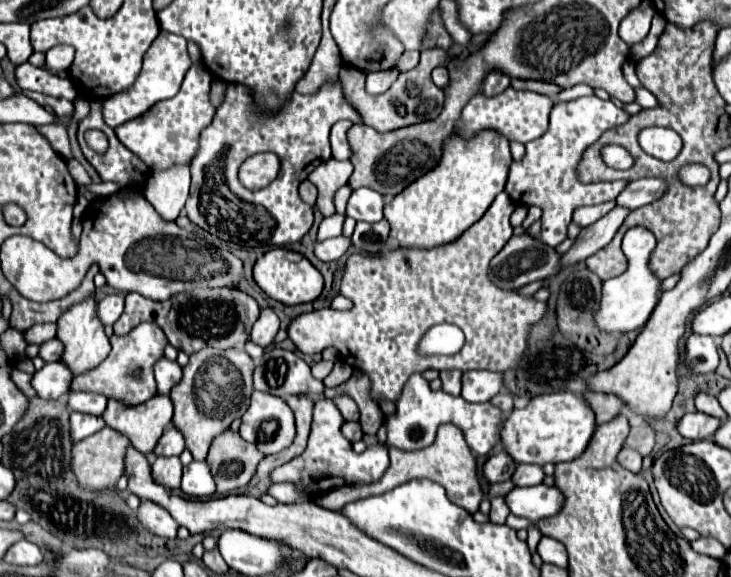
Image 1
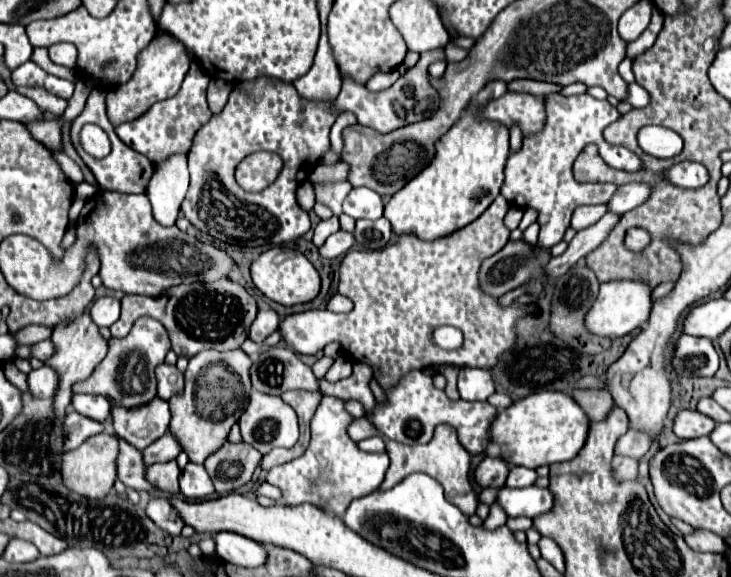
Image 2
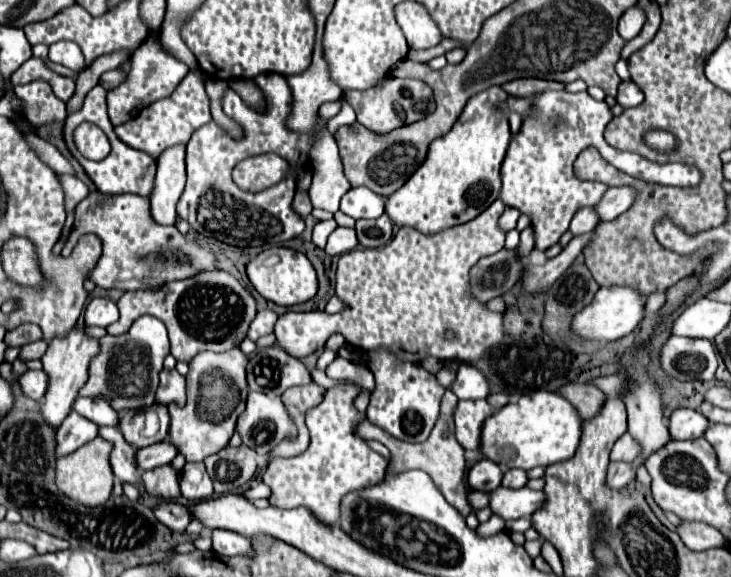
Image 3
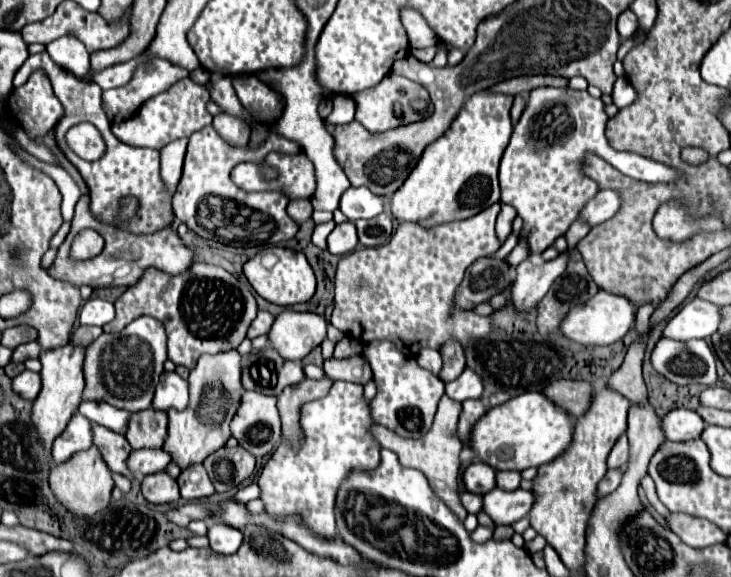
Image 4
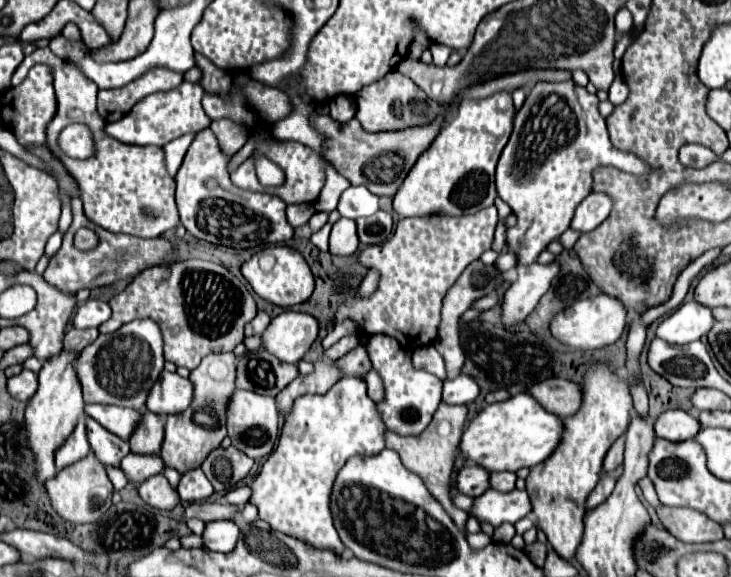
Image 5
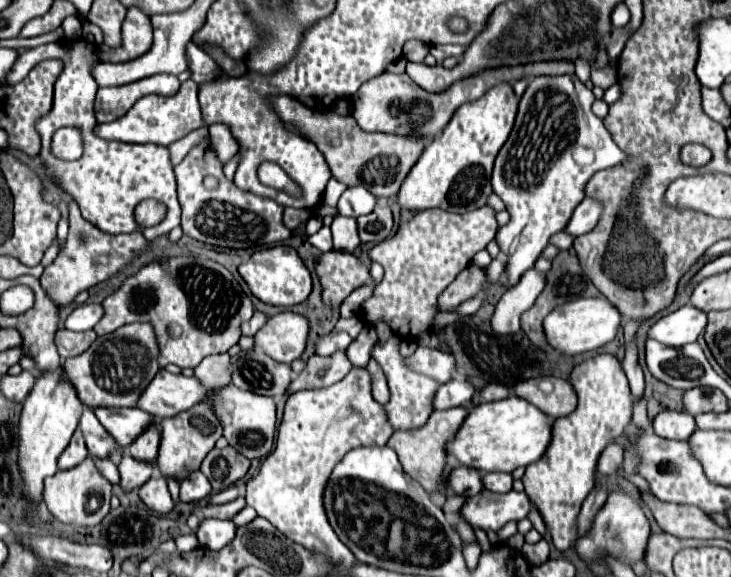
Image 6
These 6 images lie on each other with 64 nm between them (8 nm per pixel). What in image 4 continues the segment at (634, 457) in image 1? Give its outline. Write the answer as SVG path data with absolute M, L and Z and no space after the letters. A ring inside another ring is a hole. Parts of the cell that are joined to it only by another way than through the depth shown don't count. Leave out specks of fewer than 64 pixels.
M612 468L612 470L608 470L606 476L604 476L604 480L600 482L600 498L606 496L606 494L610 494L610 492L614 492L614 490L620 486L622 476L624 476L624 472L622 472L620 468Z

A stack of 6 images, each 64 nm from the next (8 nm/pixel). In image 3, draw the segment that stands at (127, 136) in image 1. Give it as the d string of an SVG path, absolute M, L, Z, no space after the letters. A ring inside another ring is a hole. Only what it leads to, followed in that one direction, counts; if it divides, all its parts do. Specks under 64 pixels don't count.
M194 68L178 84L176 92L172 92L172 98L152 103L148 108L141 110L132 122L120 124L114 130L124 144L146 152L152 158L158 158L166 148L172 148L172 146L178 146L178 144L188 144L194 130L198 130L200 126L204 126L212 120L208 104L210 102L208 102L206 90L204 90L204 76L198 68Z

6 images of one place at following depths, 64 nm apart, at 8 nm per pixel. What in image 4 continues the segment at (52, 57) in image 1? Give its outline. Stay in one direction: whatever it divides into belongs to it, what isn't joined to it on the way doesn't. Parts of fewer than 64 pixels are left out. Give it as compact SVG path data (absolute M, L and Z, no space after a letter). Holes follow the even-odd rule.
M64 36L60 40L54 40L52 44L46 46L50 58L62 66L64 70L72 72L74 76L82 78L90 72L90 60L88 60L88 52L84 48L84 44L80 44L80 40Z

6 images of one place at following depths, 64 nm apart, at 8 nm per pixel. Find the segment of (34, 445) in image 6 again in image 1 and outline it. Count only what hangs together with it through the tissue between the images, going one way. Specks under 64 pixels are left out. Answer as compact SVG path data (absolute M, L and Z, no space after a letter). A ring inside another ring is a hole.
M88 296L86 300L64 310L62 316L58 318L58 336L56 338L62 340L64 348L66 348L62 362L72 368L74 376L78 376L80 372L84 372L88 368L98 366L110 352L110 342L108 342L108 336L104 332L104 324L100 324L96 308L98 308L96 296Z

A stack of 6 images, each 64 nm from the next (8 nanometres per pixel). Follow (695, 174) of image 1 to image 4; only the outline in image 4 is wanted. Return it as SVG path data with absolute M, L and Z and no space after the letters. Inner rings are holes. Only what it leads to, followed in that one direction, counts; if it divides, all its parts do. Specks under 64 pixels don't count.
M536 88L530 92L522 118L514 126L510 144L500 162L500 202L514 206L518 216L524 220L522 234L528 238L530 252L544 252L552 246L558 236L566 234L580 210L598 194L600 186L580 172L580 162L586 152L596 152L614 168L624 170L626 176L636 180L668 184L684 178L682 172L672 166L664 166L640 154L614 150L604 136L606 122L608 114L604 112L604 102L592 98L586 90L574 90L570 94L568 88Z

